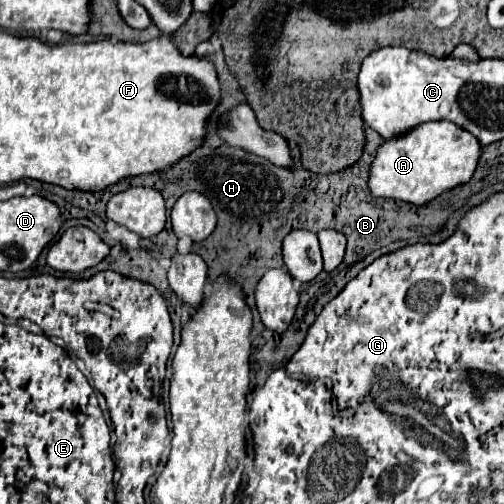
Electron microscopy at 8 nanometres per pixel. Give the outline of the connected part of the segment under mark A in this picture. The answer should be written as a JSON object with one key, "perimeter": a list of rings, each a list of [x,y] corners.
{"perimeter":[[[427,121],[407,133],[385,139],[369,165],[367,185],[373,197],[391,197],[423,205],[447,189],[465,183],[481,155],[479,141],[449,121]]]}

